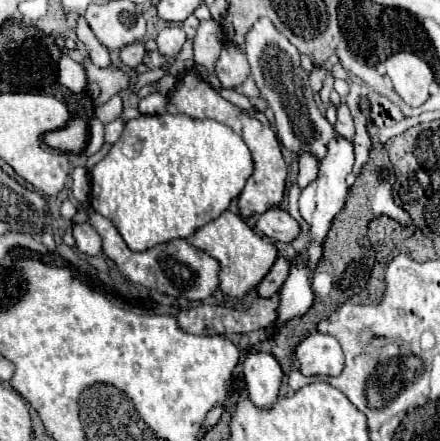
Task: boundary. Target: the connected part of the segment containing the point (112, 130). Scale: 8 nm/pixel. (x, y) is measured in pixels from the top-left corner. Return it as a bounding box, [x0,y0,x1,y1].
[105,120,123,144]

